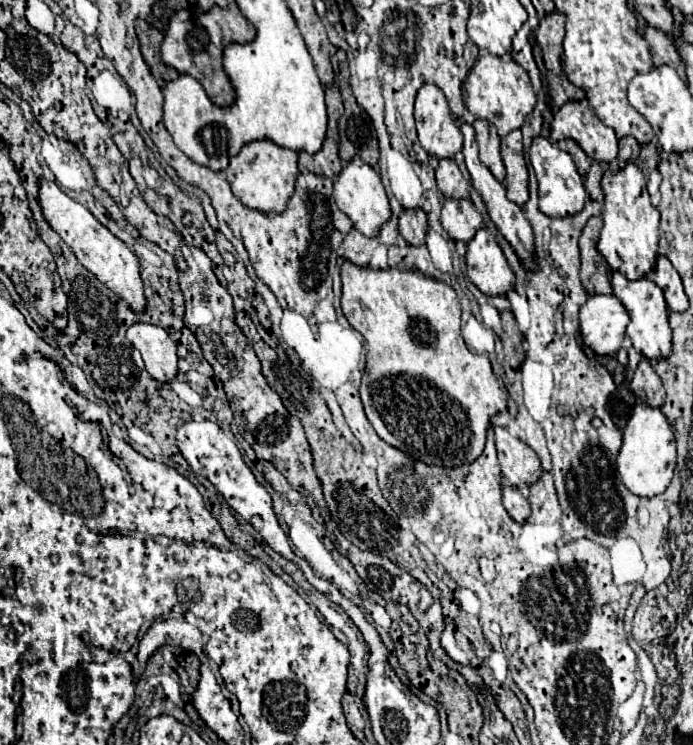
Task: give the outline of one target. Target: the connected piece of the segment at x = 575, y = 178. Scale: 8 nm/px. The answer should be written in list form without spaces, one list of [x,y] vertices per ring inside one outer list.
[[[538,136],[538,138],[532,140],[530,162],[536,170],[536,178],[538,178],[538,184],[540,184],[540,210],[544,210],[544,214],[554,216],[554,218],[564,218],[564,216],[578,214],[584,208],[586,190],[584,190],[582,178],[576,170],[576,164],[574,164],[574,160],[568,152],[560,150],[550,140]]]

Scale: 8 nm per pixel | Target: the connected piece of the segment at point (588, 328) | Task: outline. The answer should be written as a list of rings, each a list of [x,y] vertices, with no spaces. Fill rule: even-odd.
[[[590,296],[580,308],[584,344],[600,356],[614,356],[624,338],[630,316],[616,296]]]

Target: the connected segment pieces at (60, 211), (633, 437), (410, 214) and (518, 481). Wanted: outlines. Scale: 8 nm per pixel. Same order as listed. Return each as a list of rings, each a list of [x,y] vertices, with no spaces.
[[[40,180],[40,206],[44,218],[50,226],[60,234],[60,238],[70,246],[76,258],[88,268],[106,288],[116,292],[120,300],[132,310],[142,312],[146,310],[146,296],[144,296],[144,282],[140,278],[140,262],[132,248],[128,248],[120,238],[116,238],[106,226],[102,226],[86,206],[78,204],[76,200],[68,198],[52,180]]]
[[[644,402],[638,404],[624,428],[624,442],[616,458],[616,470],[620,472],[624,486],[636,496],[652,498],[668,488],[674,476],[674,466],[676,466],[676,438],[666,416],[662,414],[660,408],[652,408]]]
[[[422,208],[404,210],[398,218],[398,230],[408,244],[414,244],[414,246],[424,244],[426,228],[428,228],[428,218]]]
[[[494,426],[494,440],[498,450],[500,470],[508,484],[520,488],[520,486],[530,486],[532,482],[536,482],[536,478],[540,478],[542,474],[540,460],[528,444],[512,436],[502,426]]]

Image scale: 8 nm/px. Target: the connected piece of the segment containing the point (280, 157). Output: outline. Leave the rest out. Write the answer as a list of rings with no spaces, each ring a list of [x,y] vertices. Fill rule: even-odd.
[[[252,140],[242,146],[242,150],[230,158],[230,166],[226,168],[226,178],[232,186],[232,194],[244,202],[244,206],[260,210],[260,212],[280,212],[288,204],[288,198],[292,196],[294,182],[298,176],[298,154],[290,148],[282,148],[272,140]],[[248,156],[256,156],[252,162],[248,162]]]

